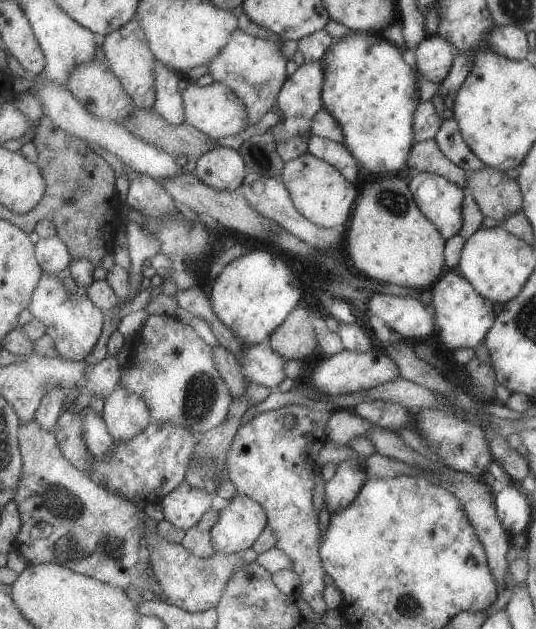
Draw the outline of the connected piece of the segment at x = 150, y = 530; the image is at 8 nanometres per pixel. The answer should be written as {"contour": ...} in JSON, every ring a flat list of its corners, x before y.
{"contour":[[145,517,143,522,145,522,143,534,145,534,145,544,149,550,149,562,151,562,154,578,159,582,167,603,185,612,201,613,214,608,233,570,239,570,245,564,254,562,258,556,253,548,249,548,238,554,223,555,215,552,209,558,197,558,191,552,187,552,180,543,173,544,161,538,159,532,155,530,157,523,153,520]]}

